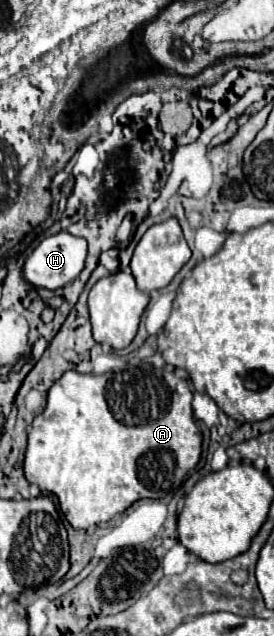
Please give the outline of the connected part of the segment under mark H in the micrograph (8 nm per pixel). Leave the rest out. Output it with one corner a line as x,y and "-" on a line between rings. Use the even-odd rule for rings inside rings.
63,231
63,233
57,233
57,235
51,235
47,239
43,239
31,251
31,255
25,259
21,275
33,287
55,291
55,289
61,289
67,283
71,283
81,273
81,269
85,265
85,257
87,257
87,243
85,243
85,239
71,237
67,231

